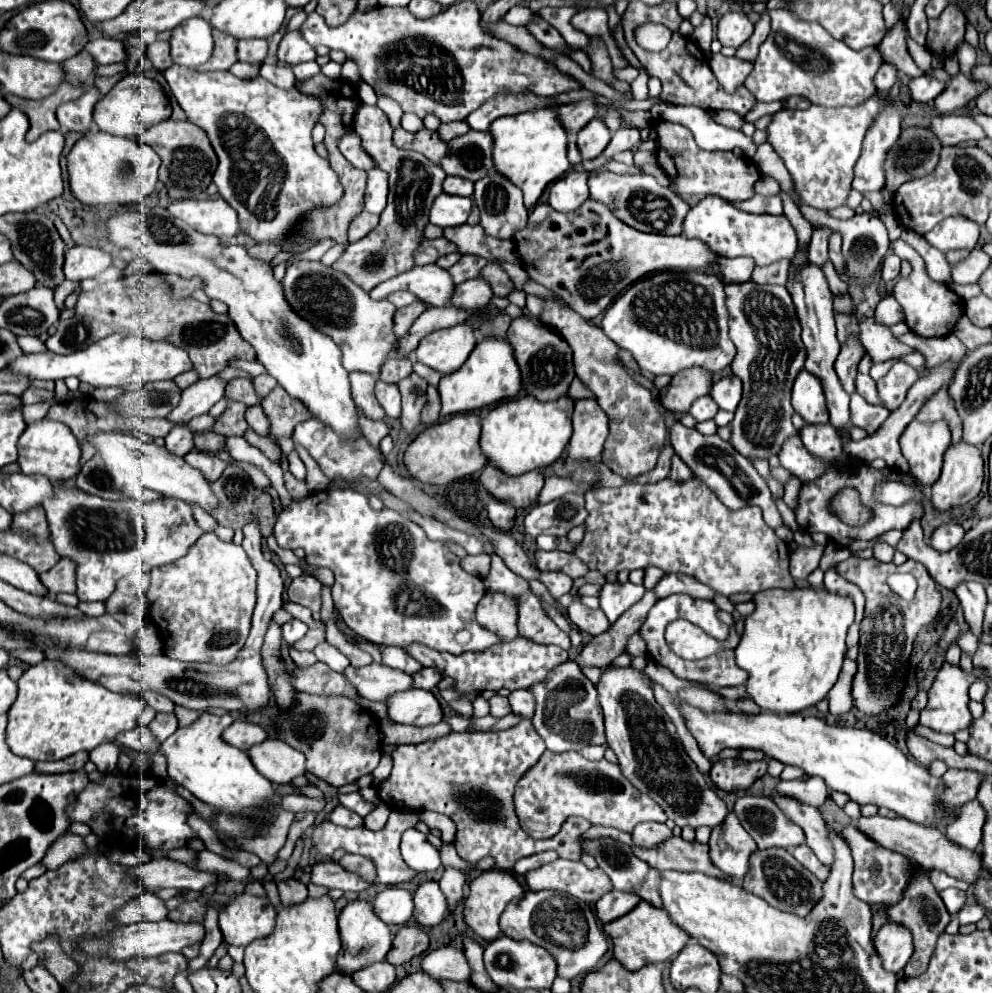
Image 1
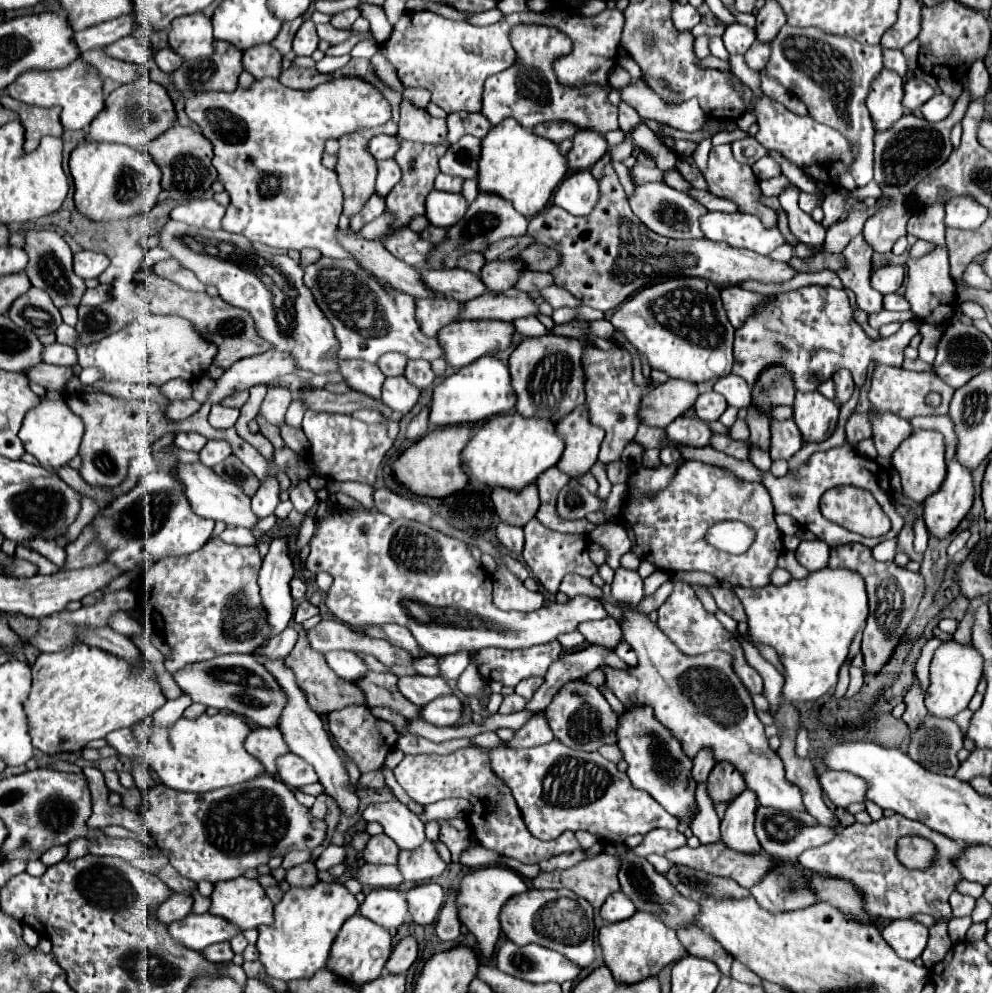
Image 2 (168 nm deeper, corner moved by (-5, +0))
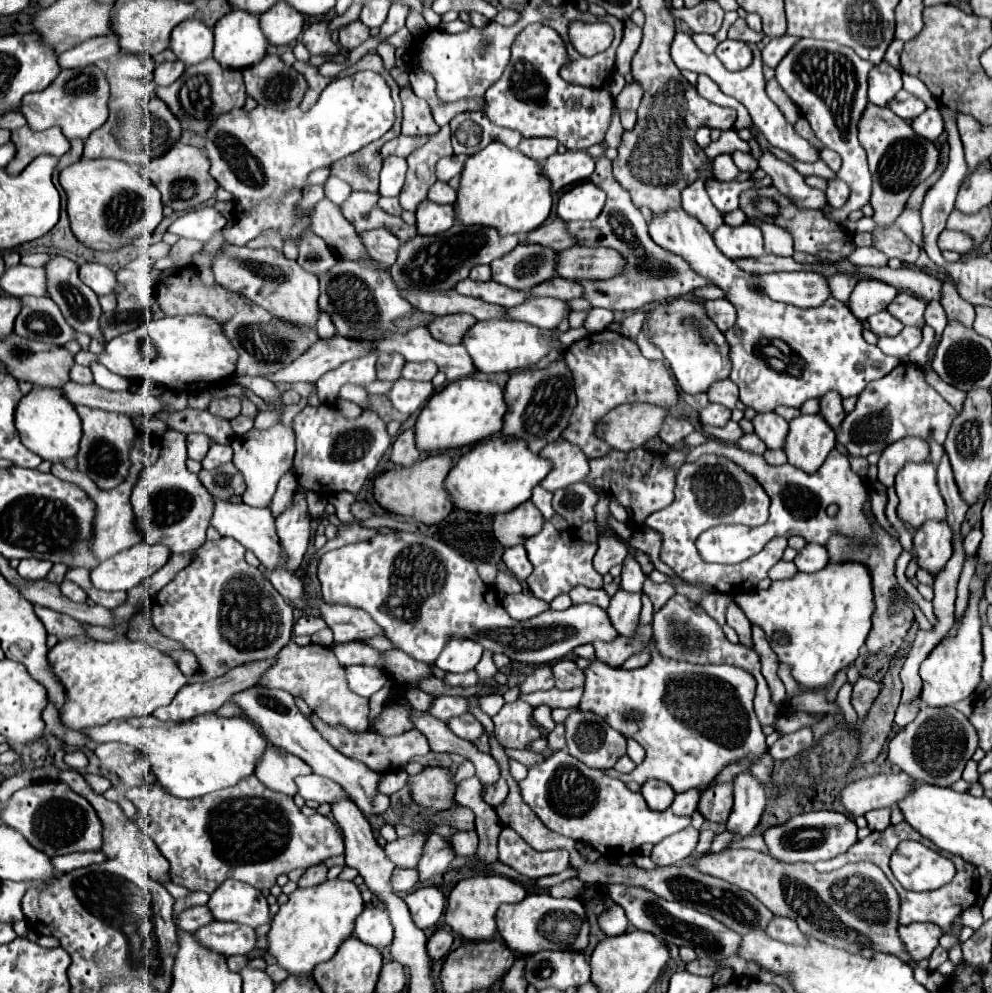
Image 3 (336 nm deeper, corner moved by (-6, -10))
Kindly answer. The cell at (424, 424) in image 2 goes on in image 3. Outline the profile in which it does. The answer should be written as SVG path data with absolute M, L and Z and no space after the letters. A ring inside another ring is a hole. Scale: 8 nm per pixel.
M406 430L396 438L396 442L392 444L390 460L396 466L412 466L420 460L420 452L414 446L414 430Z

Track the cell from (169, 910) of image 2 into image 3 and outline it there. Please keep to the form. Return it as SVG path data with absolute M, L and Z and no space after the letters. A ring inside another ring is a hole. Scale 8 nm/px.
M194 906L194 908L188 908L184 910L180 916L178 916L178 926L186 932L196 932L198 928L210 924L214 920L212 912L208 906Z

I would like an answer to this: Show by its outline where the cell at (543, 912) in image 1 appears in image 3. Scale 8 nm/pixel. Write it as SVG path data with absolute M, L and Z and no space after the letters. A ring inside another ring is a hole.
M530 894L522 902L502 904L496 912L498 932L516 956L530 956L542 950L584 950L588 946L588 920L580 900Z

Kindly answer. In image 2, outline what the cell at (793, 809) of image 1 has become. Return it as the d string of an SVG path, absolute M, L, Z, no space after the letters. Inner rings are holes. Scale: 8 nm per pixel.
M627 606L623 612L625 620L621 622L621 630L627 644L637 654L639 666L631 670L605 670L607 686L613 694L623 704L637 702L651 706L657 720L673 732L689 758L693 758L701 748L711 746L717 762L727 760L743 772L747 788L757 794L761 806L781 812L807 812L801 790L785 778L781 758L767 744L763 724L751 702L751 694L731 668L731 656L719 650L693 658L685 656L647 616L637 614Z

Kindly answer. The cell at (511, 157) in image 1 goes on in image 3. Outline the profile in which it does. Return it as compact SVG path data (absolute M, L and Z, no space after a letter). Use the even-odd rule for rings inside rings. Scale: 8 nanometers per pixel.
M492 142L484 150L468 156L460 174L458 200L454 202L460 224L498 228L500 236L532 232L548 218L550 206L550 182L540 176L540 164L500 142Z

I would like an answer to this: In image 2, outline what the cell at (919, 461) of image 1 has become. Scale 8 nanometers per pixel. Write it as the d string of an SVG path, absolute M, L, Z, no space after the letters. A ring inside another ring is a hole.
M915 430L907 440L899 444L891 458L895 470L901 476L903 492L915 502L923 502L937 488L941 488L945 478L945 440L935 430Z

